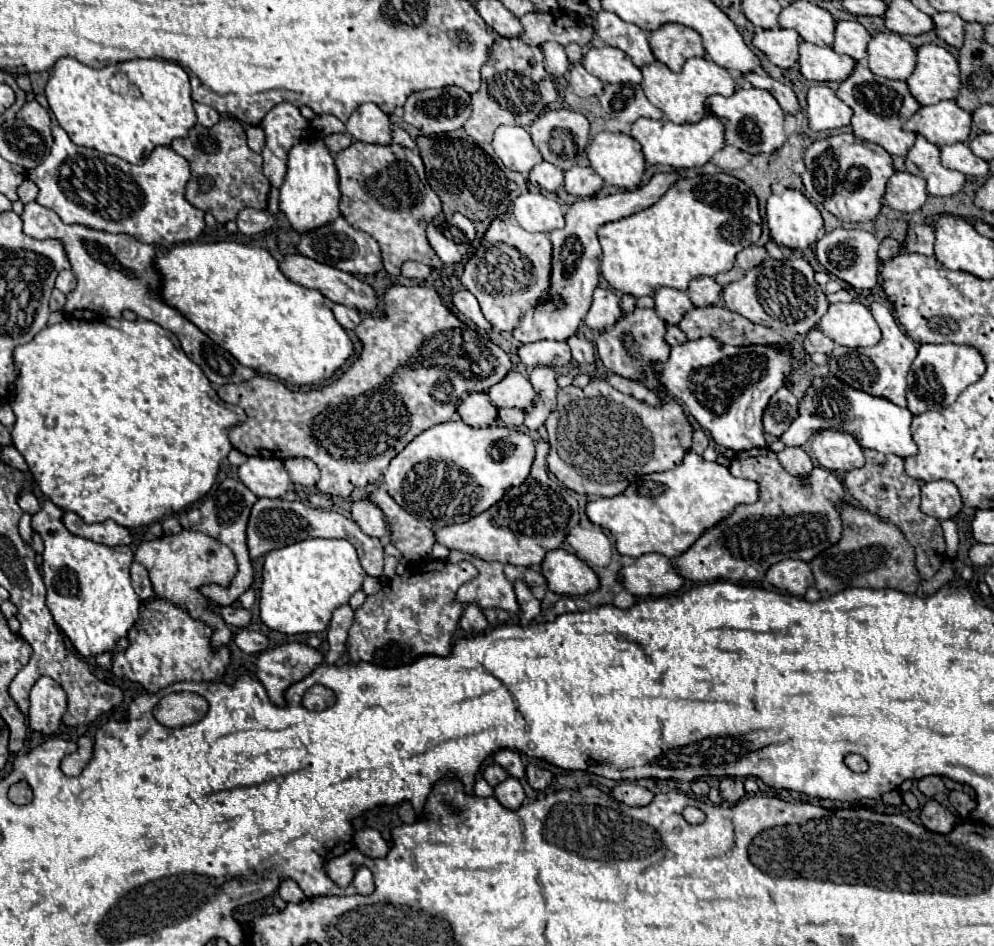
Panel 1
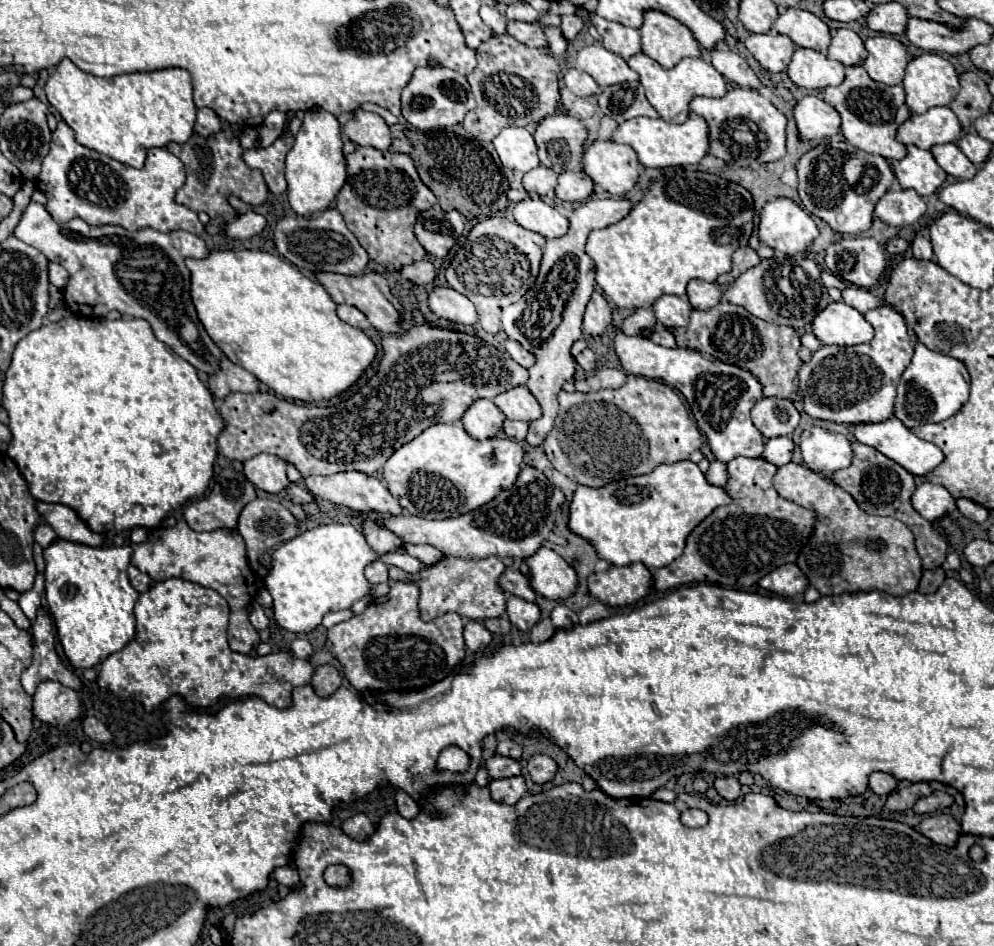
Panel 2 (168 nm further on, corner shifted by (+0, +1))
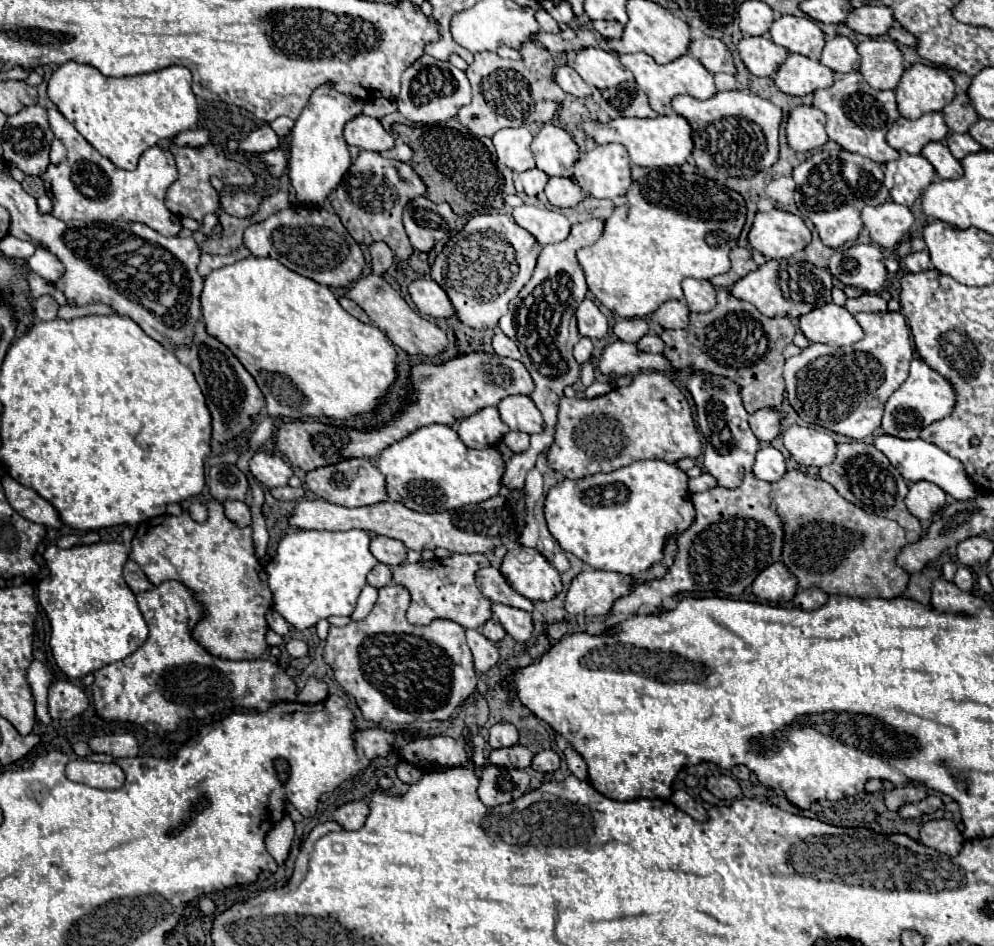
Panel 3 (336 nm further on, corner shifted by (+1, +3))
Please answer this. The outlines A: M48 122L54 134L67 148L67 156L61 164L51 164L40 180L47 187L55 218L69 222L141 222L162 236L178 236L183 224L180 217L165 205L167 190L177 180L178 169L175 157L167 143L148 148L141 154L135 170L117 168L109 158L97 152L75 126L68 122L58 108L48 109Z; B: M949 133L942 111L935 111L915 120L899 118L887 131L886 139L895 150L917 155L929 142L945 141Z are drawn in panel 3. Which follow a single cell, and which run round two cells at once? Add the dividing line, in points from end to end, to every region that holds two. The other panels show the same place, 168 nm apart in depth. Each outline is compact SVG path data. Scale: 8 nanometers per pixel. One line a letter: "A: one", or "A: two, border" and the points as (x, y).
A: one
B: one

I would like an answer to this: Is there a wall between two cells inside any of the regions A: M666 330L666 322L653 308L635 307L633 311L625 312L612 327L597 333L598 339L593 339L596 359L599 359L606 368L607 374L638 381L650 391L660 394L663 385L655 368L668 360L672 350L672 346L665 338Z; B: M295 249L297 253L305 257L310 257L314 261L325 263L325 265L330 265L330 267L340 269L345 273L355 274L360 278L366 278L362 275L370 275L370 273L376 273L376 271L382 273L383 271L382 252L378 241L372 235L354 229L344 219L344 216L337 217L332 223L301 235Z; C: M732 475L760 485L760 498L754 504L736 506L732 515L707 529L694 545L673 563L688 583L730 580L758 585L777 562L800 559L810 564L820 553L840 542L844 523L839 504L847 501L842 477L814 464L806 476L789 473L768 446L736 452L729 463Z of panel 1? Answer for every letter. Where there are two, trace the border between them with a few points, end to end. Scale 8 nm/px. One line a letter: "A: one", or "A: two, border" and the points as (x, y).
A: one
B: one
C: one

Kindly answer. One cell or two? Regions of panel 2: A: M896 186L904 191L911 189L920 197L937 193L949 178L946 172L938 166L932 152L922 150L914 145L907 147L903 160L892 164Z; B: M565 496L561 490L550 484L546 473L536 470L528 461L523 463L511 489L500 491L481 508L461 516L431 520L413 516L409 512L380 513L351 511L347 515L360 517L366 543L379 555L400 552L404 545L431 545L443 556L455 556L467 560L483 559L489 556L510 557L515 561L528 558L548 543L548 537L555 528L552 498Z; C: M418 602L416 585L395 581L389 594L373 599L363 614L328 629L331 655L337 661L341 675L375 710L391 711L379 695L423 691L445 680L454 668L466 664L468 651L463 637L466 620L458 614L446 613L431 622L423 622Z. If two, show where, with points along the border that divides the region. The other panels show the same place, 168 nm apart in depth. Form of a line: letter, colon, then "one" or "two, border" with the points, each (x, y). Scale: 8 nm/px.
A: one
B: two, border (362, 521), (368, 520), (386, 530), (392, 531), (404, 544)
C: one

